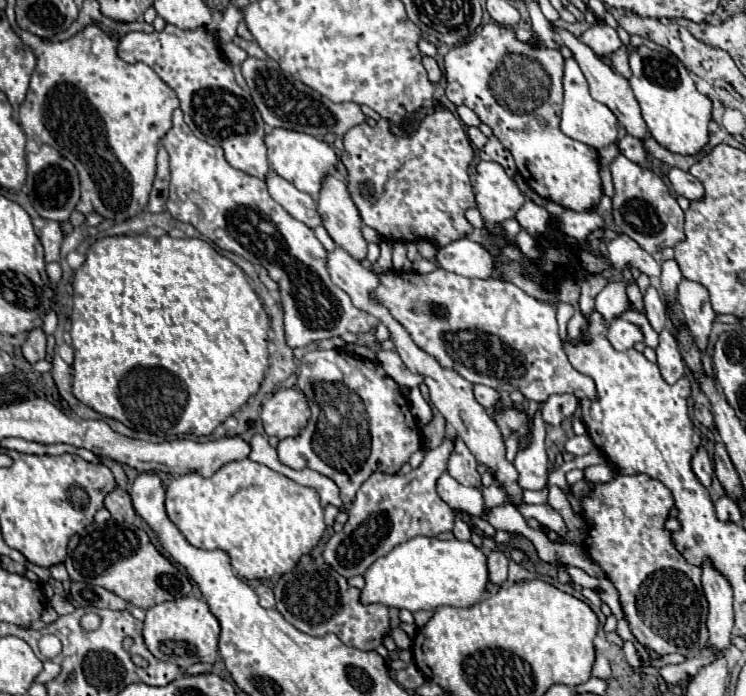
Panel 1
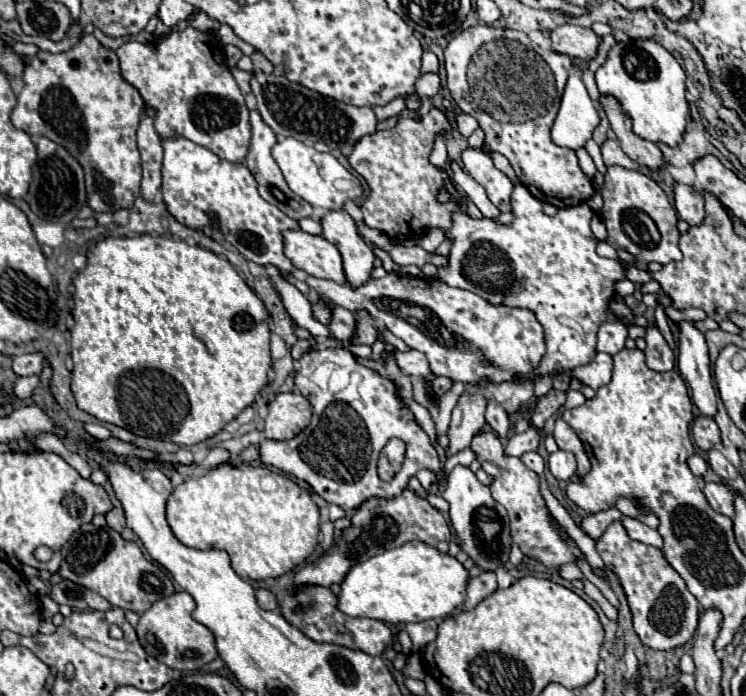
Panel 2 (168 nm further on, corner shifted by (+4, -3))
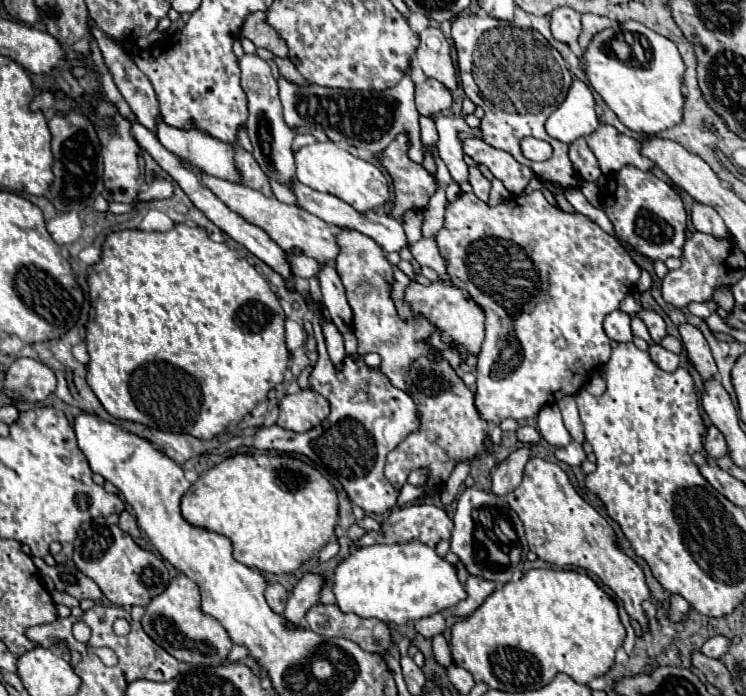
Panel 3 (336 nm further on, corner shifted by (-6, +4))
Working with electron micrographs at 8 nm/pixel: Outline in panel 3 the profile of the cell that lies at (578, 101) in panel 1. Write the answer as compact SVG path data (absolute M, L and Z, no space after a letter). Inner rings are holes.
M574 80L566 100L548 116L546 132L554 140L572 144L580 136L588 136L598 128L598 116L594 110L594 96L588 84Z

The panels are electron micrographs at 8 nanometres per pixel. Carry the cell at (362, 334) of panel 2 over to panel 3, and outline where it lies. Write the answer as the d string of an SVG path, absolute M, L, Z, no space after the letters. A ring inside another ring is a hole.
M340 230L338 236L338 256L336 256L336 270L342 278L342 284L346 288L346 296L348 296L348 304L352 308L352 332L358 340L358 354L364 356L368 352L376 352L382 356L382 372L384 376L388 376L390 384L394 388L400 388L404 392L408 392L408 396L412 396L416 410L418 410L418 418L420 418L420 430L412 432L406 440L402 440L386 458L386 478L390 480L390 484L400 490L406 484L406 478L412 470L416 468L428 468L428 490L424 492L424 500L434 496L440 486L448 480L448 476L452 474L452 470L456 468L456 464L460 462L470 462L474 460L480 452L492 452L494 444L488 438L488 422L480 416L480 412L474 406L474 392L462 382L462 378L454 372L454 368L440 356L438 348L432 348L428 344L430 336L436 332L436 326L430 320L424 320L424 316L412 316L412 320L404 320L400 318L394 300L390 296L390 282L388 282L388 274L392 272L390 262L386 260L384 250L368 236L354 232L354 230Z

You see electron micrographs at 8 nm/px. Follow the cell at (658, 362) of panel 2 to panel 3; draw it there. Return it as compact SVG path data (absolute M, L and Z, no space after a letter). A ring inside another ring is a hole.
M640 310L638 318L646 324L654 342L660 342L666 336L666 324L664 324L662 316L658 316L654 310Z

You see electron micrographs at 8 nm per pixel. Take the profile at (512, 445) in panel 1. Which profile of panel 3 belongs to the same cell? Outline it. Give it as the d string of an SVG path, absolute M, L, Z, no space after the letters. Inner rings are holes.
M616 310L610 312L604 318L604 330L610 340L614 342L632 342L632 330L630 330L630 316Z

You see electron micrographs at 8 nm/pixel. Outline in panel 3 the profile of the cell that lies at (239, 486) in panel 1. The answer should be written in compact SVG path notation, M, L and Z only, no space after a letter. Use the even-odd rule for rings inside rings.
M240 453L218 466L204 472L182 498L182 516L198 526L230 538L234 558L260 572L284 574L294 572L302 562L310 560L322 546L334 538L334 526L338 520L338 492L314 466L290 456L290 454Z

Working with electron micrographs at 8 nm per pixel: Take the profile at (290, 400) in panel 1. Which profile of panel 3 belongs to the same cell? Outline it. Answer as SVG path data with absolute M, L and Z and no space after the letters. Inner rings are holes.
M306 388L298 394L288 394L280 402L278 426L292 432L308 432L330 414L330 404L318 392Z

